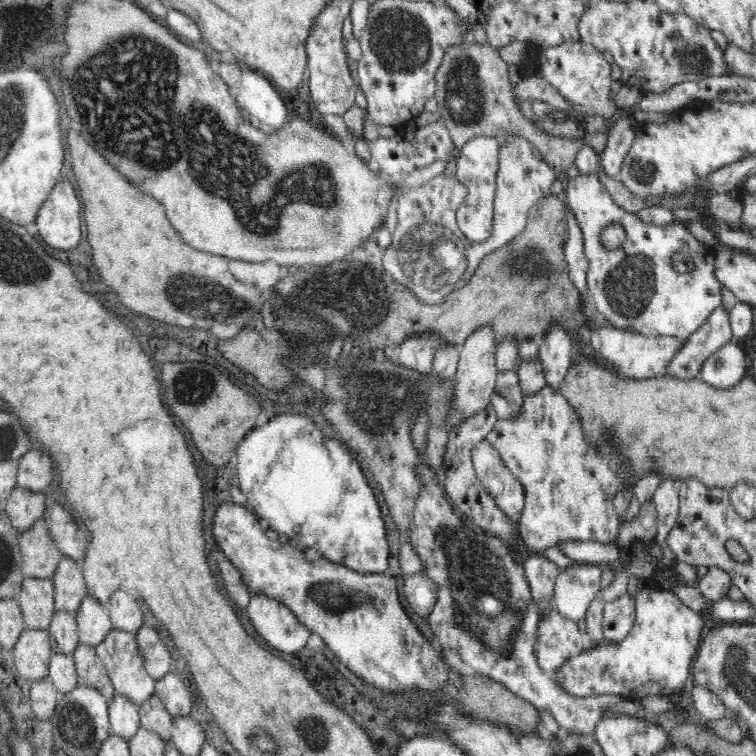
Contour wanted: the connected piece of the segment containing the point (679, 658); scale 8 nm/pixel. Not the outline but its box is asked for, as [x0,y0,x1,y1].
[553,582,704,699]

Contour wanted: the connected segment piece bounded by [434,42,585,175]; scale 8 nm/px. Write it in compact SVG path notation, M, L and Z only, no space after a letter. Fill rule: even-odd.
M464 42L464 44L450 44L444 52L442 64L436 70L436 92L437 110L440 120L447 126L451 139L456 150L460 150L468 141L484 135L502 136L504 133L514 133L529 139L532 146L536 146L541 153L541 158L546 161L554 172L558 175L565 172L574 165L574 160L578 150L584 146L584 137L570 140L567 137L549 135L540 131L536 125L522 115L518 110L514 96L512 95L513 85L508 81L508 65L500 58L500 48L492 48L489 44L479 44L477 42Z

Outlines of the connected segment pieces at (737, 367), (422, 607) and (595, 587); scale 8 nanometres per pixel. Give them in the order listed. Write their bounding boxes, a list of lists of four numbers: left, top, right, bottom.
[[698,343,746,389],[404,573,437,617],[553,564,600,621]]

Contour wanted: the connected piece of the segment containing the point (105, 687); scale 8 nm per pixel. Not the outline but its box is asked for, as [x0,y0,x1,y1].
[72,643,115,703]

